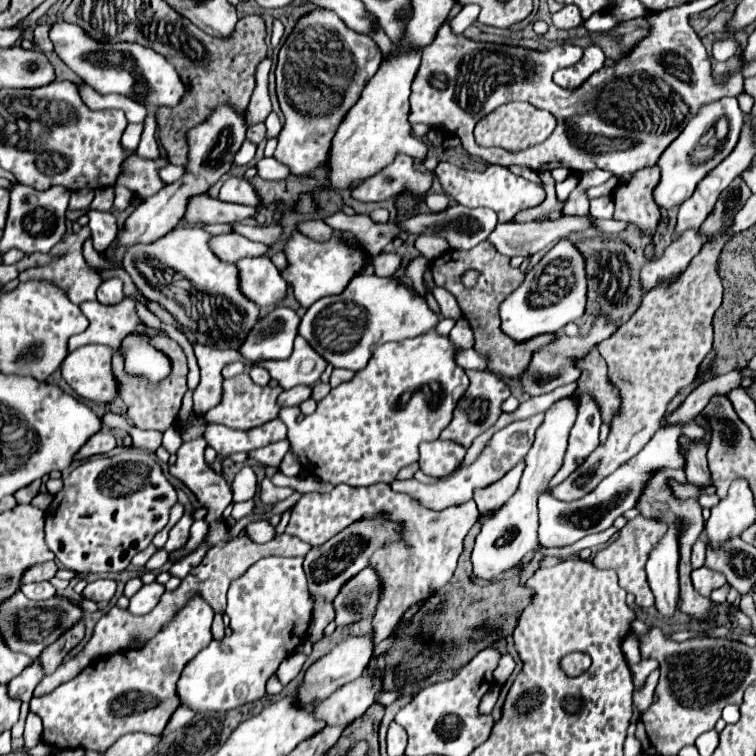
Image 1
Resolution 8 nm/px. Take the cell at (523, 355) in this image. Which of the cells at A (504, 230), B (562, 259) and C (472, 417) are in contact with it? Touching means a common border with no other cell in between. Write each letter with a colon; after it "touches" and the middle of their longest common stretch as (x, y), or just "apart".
A: touches (497, 249)
B: touches (500, 319)
C: touches (495, 373)

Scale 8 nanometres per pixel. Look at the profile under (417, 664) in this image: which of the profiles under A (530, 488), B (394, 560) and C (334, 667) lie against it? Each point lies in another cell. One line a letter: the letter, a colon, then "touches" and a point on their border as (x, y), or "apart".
A: touches (473, 546)
B: touches (431, 592)
C: touches (370, 658)

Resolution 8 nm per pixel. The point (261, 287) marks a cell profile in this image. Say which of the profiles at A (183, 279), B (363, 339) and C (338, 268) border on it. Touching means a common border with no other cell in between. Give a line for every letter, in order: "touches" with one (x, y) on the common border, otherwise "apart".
A: touches (242, 293)
B: apart
C: touches (283, 278)

